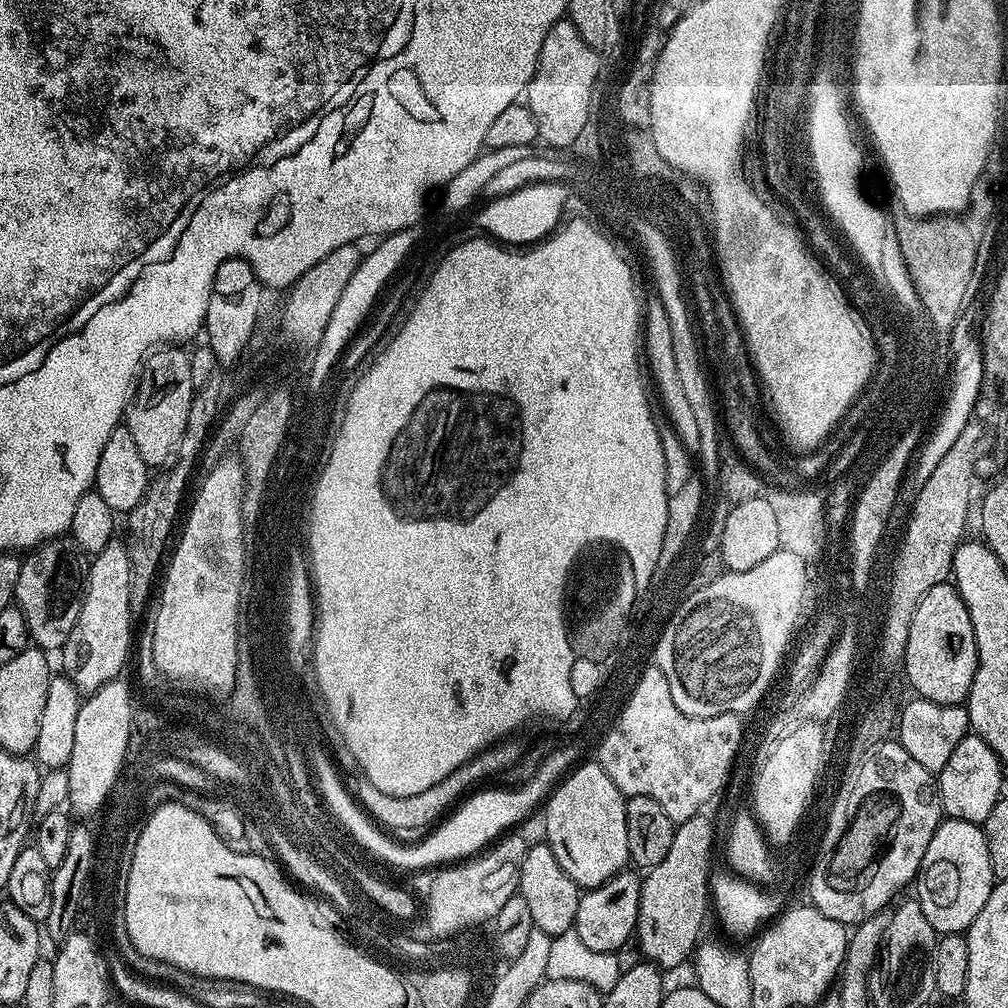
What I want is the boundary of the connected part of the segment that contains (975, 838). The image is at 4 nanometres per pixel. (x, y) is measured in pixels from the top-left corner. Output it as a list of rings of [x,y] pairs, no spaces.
[[[941,819],[938,830],[934,830],[934,838],[930,838],[930,846],[926,846],[926,854],[922,858],[919,873],[914,881],[915,899],[919,900],[922,906],[922,914],[926,914],[926,918],[930,918],[930,926],[934,926],[934,930],[938,934],[967,933],[974,918],[978,918],[982,906],[986,906],[986,898],[990,898],[993,883],[994,877],[990,870],[990,850],[986,850],[983,827],[965,820]]]

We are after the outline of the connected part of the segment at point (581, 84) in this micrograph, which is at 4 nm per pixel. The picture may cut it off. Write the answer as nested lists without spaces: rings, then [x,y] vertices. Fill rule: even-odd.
[[[562,18],[550,26],[526,93],[528,109],[534,114],[534,122],[538,122],[540,140],[547,147],[570,148],[570,142],[576,139],[584,116],[588,116],[588,92],[592,92],[601,79],[600,56],[601,53],[578,34],[571,19]]]

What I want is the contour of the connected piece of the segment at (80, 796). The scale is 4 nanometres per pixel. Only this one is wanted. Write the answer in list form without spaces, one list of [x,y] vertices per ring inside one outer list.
[[[124,678],[102,685],[81,703],[78,722],[74,726],[74,754],[70,754],[66,769],[70,782],[67,803],[72,804],[71,811],[77,817],[92,816],[107,805],[110,796],[108,785],[117,774],[117,765],[127,736],[128,718],[133,707],[132,692]]]

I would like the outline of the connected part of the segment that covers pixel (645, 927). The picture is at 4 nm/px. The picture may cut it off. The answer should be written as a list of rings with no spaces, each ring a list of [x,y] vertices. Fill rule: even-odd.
[[[701,814],[677,824],[674,842],[670,842],[666,858],[662,858],[658,866],[647,869],[646,875],[640,881],[638,922],[634,936],[637,941],[640,939],[640,952],[644,955],[641,957],[661,970],[676,968],[684,959],[685,963],[695,953],[696,946],[702,939],[700,931],[704,928],[704,915],[710,912],[709,875],[713,867],[711,864],[714,824],[711,824],[706,816]]]

